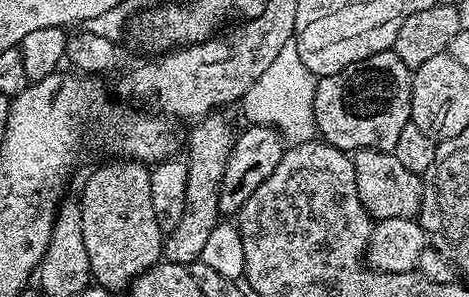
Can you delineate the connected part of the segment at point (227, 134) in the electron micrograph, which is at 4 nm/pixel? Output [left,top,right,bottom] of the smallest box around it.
[165,113,236,265]

